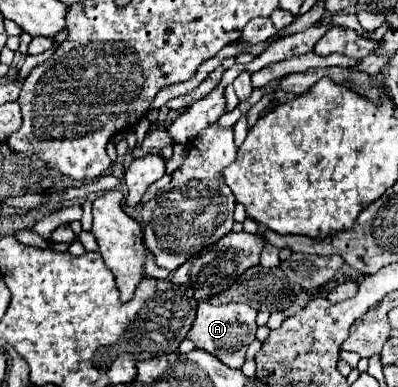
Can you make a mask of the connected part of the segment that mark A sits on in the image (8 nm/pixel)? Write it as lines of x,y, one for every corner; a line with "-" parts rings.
200,302
196,308
196,320
186,334
188,340
196,344
196,348
206,350
208,354
216,356
228,368
242,368
246,348
254,342
256,334
256,312
248,304
224,304
214,306
208,302

